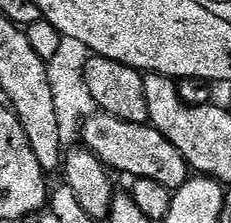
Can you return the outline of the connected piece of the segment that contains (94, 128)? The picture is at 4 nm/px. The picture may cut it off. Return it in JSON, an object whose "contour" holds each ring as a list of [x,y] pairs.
{"contour":[[[94,114],[81,125],[81,138],[81,143],[98,155],[107,169],[115,173],[127,172],[130,178],[152,178],[160,182],[160,186],[171,190],[184,186],[184,182],[192,175],[184,154],[180,154],[180,150],[176,150],[176,146],[172,146],[172,142],[151,128],[149,123],[133,124],[115,116]]]}

